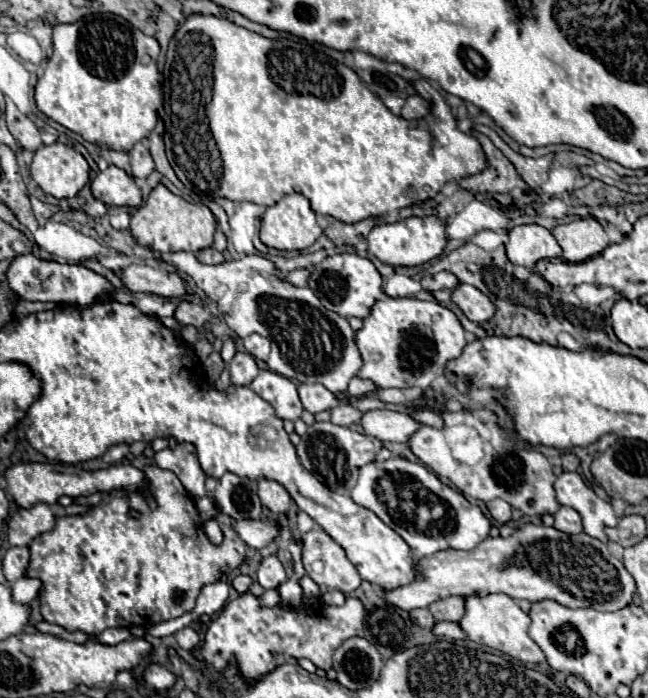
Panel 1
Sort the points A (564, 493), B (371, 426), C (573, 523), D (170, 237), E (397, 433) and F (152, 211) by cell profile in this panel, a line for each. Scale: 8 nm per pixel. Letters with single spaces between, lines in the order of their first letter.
A
B E
C
D F

